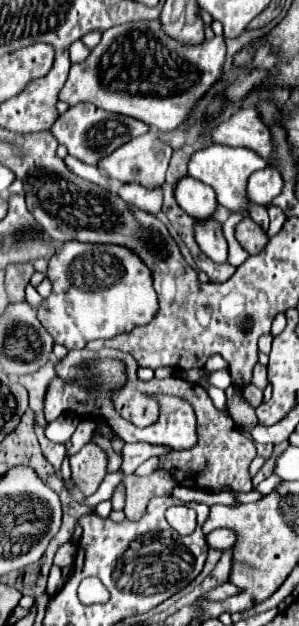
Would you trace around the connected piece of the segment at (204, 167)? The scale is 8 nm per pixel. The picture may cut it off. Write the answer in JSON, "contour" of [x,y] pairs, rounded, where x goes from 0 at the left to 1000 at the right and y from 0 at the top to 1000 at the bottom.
{"contour":[[[706,232],[706,235],[686,235],[686,238],[666,238],[639,257],[632,257],[632,280],[645,286],[666,286],[679,289],[686,296],[712,299],[712,305],[726,308],[726,321],[732,327],[759,331],[766,337],[819,337],[853,356],[866,356],[880,366],[900,363],[900,347],[893,347],[893,331],[886,327],[866,327],[866,324],[846,324],[833,315],[826,315],[826,305],[819,305],[819,292],[833,286],[833,280],[846,273],[866,273],[893,267],[886,254],[873,254],[860,244],[833,241],[833,238],[779,238],[779,235],[759,235],[759,232]]]}

